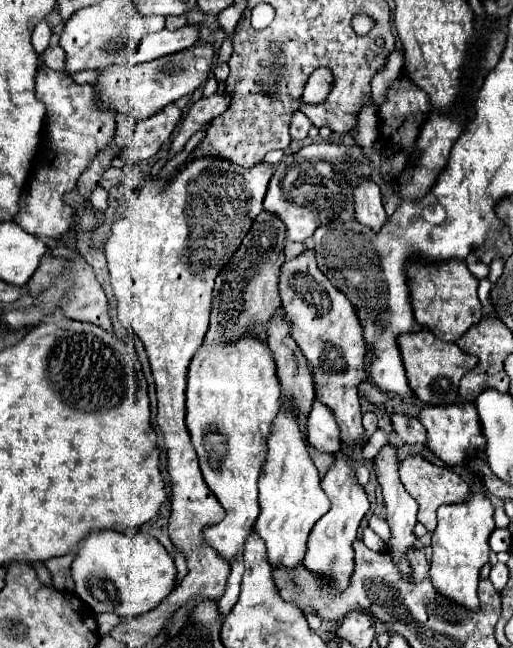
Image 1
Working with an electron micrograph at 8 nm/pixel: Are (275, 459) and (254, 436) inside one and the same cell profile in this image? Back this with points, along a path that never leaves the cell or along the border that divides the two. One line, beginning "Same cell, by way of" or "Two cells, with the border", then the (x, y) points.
Two cells, with the border (254, 528), (260, 511), (257, 483), (261, 476), (265, 455), (267, 454), (267, 439), (269, 438), (271, 425), (283, 401)

